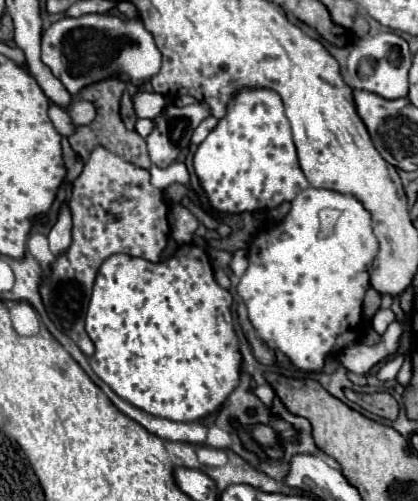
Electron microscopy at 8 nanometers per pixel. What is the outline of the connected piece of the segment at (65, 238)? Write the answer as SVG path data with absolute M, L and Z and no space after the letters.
M61 203L57 221L51 227L47 237L49 237L49 247L51 247L53 255L63 253L71 245L71 213L69 213L67 203Z

